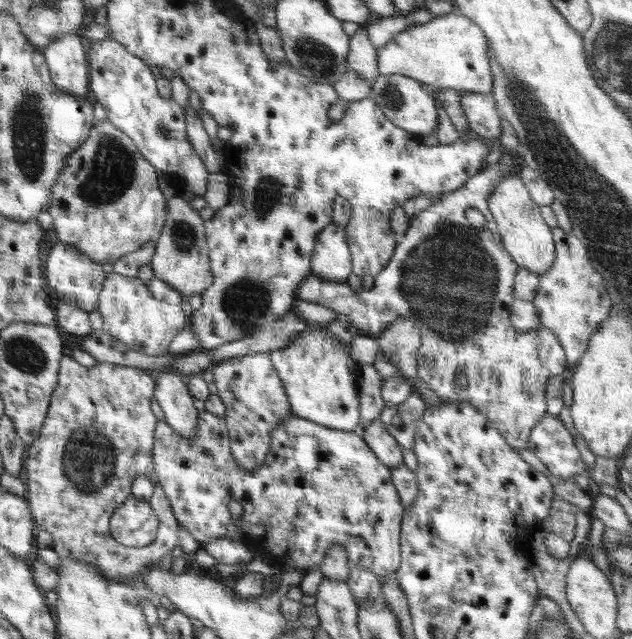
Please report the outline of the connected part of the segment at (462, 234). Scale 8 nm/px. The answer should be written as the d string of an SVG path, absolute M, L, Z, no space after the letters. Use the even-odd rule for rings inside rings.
M503 148L496 164L485 166L471 176L456 192L417 213L409 220L409 228L399 237L389 262L374 276L371 289L355 294L346 282L323 280L310 274L297 287L294 302L311 302L339 313L353 325L360 335L378 338L395 319L409 319L420 327L421 347L417 353L417 377L434 390L443 402L465 402L475 406L486 416L513 449L525 449L531 429L547 415L545 388L551 376L561 376L567 368L566 354L557 336L547 328L520 333L510 322L510 307L514 301L514 278L517 263L505 250L497 224L489 210L487 198L493 193L501 177L518 172L521 158ZM467 208L477 208L486 218L484 228L474 228L465 217ZM460 372L468 380L466 388L459 388L455 379Z

